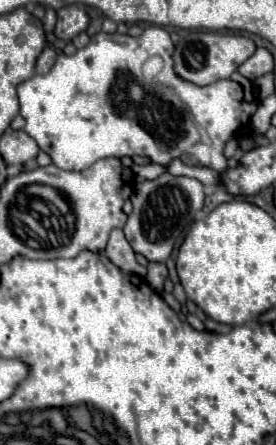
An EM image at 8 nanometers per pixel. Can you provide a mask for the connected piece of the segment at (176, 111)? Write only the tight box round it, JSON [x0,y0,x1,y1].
[17,26,259,172]

